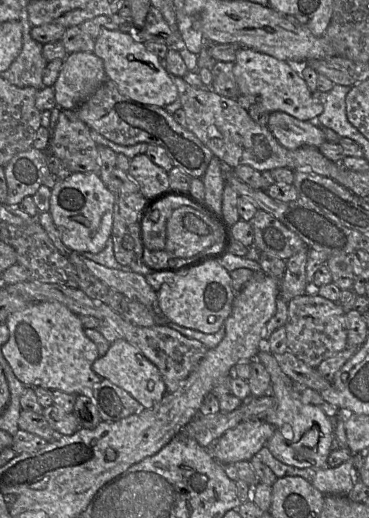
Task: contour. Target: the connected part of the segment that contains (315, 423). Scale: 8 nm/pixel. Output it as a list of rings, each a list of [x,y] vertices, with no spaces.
[[[262,339],[260,351],[256,360],[261,362],[271,378],[270,394],[275,399],[272,413],[265,417],[265,421],[275,427],[275,433],[265,446],[280,462],[297,468],[320,469],[327,465],[328,456],[332,450],[333,424],[323,411],[317,406],[304,404],[293,397],[296,384],[287,376],[278,365],[274,355],[269,350],[269,340]]]

